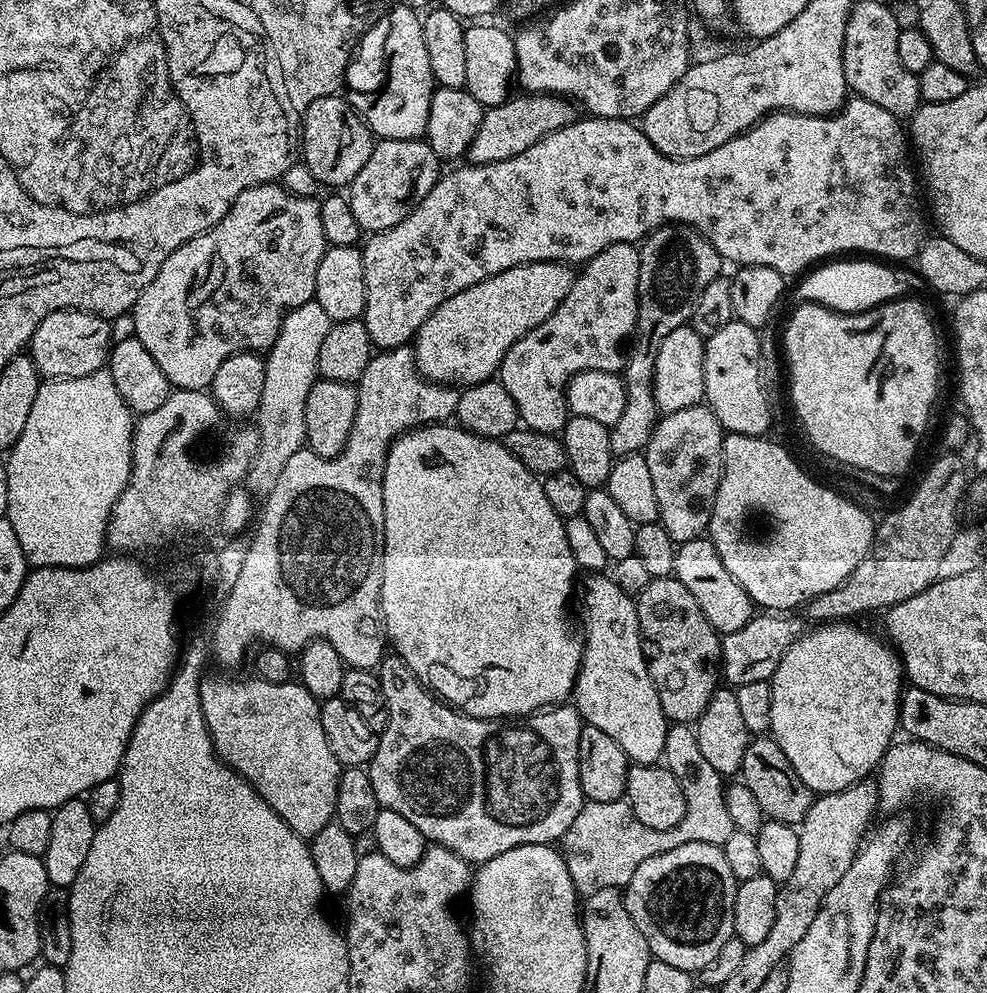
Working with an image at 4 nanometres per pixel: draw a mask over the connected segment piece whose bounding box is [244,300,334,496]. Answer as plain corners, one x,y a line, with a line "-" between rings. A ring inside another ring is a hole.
315,300
285,313
278,338
265,355
262,398
256,411
256,427
260,442
258,454
247,472
245,487
258,496
268,495
274,488
282,467
291,455
305,447
305,408
307,395
319,377
318,353
322,341
333,326
326,310

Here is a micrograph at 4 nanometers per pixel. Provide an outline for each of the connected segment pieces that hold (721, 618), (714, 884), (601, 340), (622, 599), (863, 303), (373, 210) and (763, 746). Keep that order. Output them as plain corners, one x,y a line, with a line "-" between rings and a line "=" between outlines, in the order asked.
701,538
679,545
674,554
672,576
678,582
682,582
682,586
686,586
690,594
694,594
694,602
698,602
706,622
710,622
710,626
716,629
717,633
727,634
734,630
742,630
742,626
746,626
746,622
752,620
754,605
750,594
746,594
746,590
742,590
734,574
730,574
730,570
722,566
722,558
711,539
=
686,842
682,846
674,846
674,850
666,850
662,854
654,854
654,858
646,858
634,870
634,878
625,884
624,905
630,910
630,918
634,918
634,926
642,930
642,938
646,938
648,948
655,959
670,962
670,966
678,966
678,970
686,970
698,974
722,950
724,943
734,934
734,898
738,881
730,874
730,865
726,862
723,847
706,842
=
635,243
615,244
602,250
576,272
576,281
570,286
570,294
562,298
558,310
554,310
554,314
550,314
542,326
534,326
530,334
510,346
506,358
502,358
500,363
498,379
502,386
506,386
510,398
514,398
514,406
518,406
523,427
539,432
563,433
564,423
570,415
567,390
572,376
586,370
619,373
623,369
638,318
639,265
640,249
=
588,574
583,577
582,588
596,588
592,596
582,596
584,606
585,636
582,636
580,673
576,675
576,685
572,688
571,699
579,710
585,724
598,726
609,738
614,738
618,746
628,755
632,764
654,764
664,755
666,734
670,722
664,716
662,702
658,702
658,690
648,673
646,648
640,635
640,623
636,613
636,602
628,596
608,574
=
852,258
850,262
834,260
809,271
799,288
800,300
821,304
838,312
864,312
890,300
899,299
912,284
913,273
896,272
893,265
872,259
=
427,139
419,140
380,140
373,143
370,158
366,158
366,166
358,170
358,174
347,185
346,195
350,202
350,210
354,210
354,218
358,218
361,233
371,234
390,230
390,226
398,226
402,218
406,218
430,194
430,190
442,175
442,162
434,154
=
771,735
749,739
738,776
743,784
750,786
767,819
798,826
806,818
814,793
808,789
806,782
802,782
802,778
798,778
794,766
790,766
790,758
782,754
782,746
778,746

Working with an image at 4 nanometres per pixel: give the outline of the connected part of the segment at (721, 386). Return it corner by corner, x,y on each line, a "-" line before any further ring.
733,318
704,341
704,400
728,434
764,436
772,424
772,408
760,377
760,335

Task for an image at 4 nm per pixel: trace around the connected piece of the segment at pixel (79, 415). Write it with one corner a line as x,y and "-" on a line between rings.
106,370
86,374
82,378
66,378
65,380
45,379
34,398
34,406
30,406
30,418
26,418
26,427
22,429
22,438
7,453
8,465
8,511
6,519
14,526
14,534
18,534
18,543
22,545
22,554
28,559
32,568
85,568
95,564
106,552
108,535
108,519
112,517
114,502
128,485
132,473
132,429
134,413
122,402
122,394
118,394
118,386
114,386
114,378

